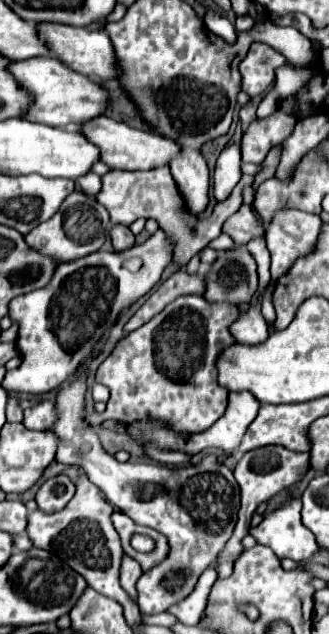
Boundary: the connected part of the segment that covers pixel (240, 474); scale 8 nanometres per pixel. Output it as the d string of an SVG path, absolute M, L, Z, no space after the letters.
M271 445L271 447L261 447L261 449L255 449L255 451L249 451L241 457L241 461L237 463L235 467L235 479L239 483L239 489L241 489L241 509L239 509L239 521L235 525L235 533L233 537L227 541L225 549L221 551L221 555L217 557L215 561L215 571L217 571L217 577L223 579L223 577L229 577L233 573L233 563L239 559L239 555L245 551L241 541L245 535L249 535L249 529L251 529L251 517L253 513L257 511L257 507L271 499L273 495L277 495L279 491L287 489L289 485L293 485L295 481L299 481L303 477L303 473L309 469L309 453L297 453L297 451L289 451L285 447L279 447L279 445Z

